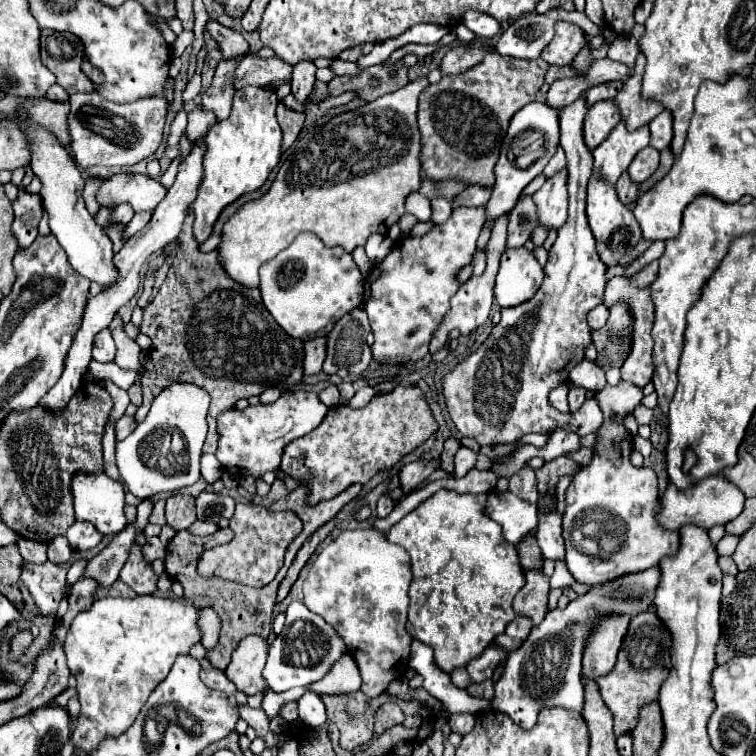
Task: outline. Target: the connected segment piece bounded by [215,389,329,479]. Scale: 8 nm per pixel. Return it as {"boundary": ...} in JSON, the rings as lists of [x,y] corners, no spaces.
{"boundary":[[[283,391],[281,397],[275,403],[269,405],[249,405],[247,409],[227,409],[219,415],[217,427],[219,427],[219,449],[217,459],[225,467],[227,473],[233,477],[245,477],[251,475],[259,479],[267,471],[277,471],[281,463],[283,449],[287,443],[291,443],[297,437],[307,435],[313,431],[323,417],[327,415],[329,407],[319,399],[313,391]]]}

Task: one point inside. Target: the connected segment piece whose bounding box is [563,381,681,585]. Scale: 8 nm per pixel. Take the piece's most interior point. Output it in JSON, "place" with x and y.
{"place":[610,486]}

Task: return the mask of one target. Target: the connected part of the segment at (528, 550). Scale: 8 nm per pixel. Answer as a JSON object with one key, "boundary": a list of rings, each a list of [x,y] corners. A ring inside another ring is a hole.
{"boundary":[[[525,543],[525,547],[517,547],[517,549],[519,549],[523,569],[541,567],[541,551],[539,551],[537,543]]]}

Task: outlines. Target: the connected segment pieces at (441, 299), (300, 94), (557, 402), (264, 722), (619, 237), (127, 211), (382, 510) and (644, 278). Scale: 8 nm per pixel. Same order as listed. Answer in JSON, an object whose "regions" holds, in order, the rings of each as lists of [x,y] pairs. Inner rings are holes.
{"regions":[[[[457,207],[453,209],[453,215],[441,223],[435,225],[431,233],[425,237],[407,237],[395,243],[395,247],[389,251],[389,255],[375,263],[373,271],[365,279],[365,311],[369,315],[369,323],[375,335],[375,343],[371,345],[373,359],[383,365],[403,365],[413,363],[429,355],[429,343],[433,339],[433,333],[443,323],[447,311],[449,311],[449,299],[457,291],[459,281],[457,273],[461,267],[465,267],[471,261],[469,249],[475,249],[477,237],[485,225],[487,211],[485,207]]],[[[305,59],[301,63],[297,63],[293,67],[293,83],[291,83],[291,93],[299,99],[299,101],[305,101],[315,85],[315,63],[311,59]]],[[[561,383],[557,389],[551,391],[549,399],[551,403],[561,411],[561,413],[569,413],[569,403],[567,403],[567,393],[569,393],[569,385]]],[[[239,705],[239,715],[257,731],[257,737],[263,737],[265,741],[269,739],[269,717],[265,715],[265,711],[251,709],[249,705]]],[[[593,175],[589,181],[589,199],[587,199],[587,217],[589,217],[589,225],[591,231],[597,239],[597,253],[601,257],[601,261],[607,267],[615,267],[619,265],[619,259],[629,255],[635,245],[643,239],[641,227],[633,215],[633,211],[629,209],[629,205],[621,203],[617,189],[613,183],[605,181],[601,175]]],[[[123,203],[116,207],[111,214],[111,223],[127,224],[134,216],[135,212],[128,203]]],[[[383,493],[381,495],[381,499],[377,501],[377,517],[387,517],[391,511],[393,511],[393,508],[395,507],[395,503],[393,499],[391,499],[391,495],[389,493]]],[[[653,261],[651,265],[647,265],[647,267],[637,275],[637,279],[633,279],[633,283],[641,285],[641,287],[645,287],[645,285],[653,283],[653,279],[657,277],[657,269],[659,269],[659,263],[657,263],[657,261]]]]}

